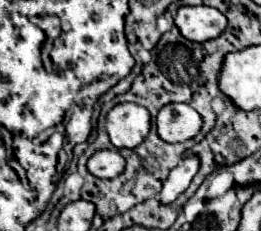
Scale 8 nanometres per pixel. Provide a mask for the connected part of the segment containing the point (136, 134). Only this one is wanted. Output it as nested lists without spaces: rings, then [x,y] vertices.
[[[120,103],[106,117],[106,131],[114,147],[134,149],[150,131],[150,113],[136,103]]]

